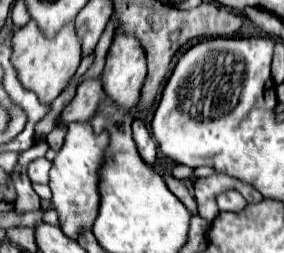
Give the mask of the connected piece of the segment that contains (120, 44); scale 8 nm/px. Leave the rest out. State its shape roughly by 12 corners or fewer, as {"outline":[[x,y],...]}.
{"outline":[[116,35],[102,71],[104,93],[124,111],[140,103],[146,55]]}

